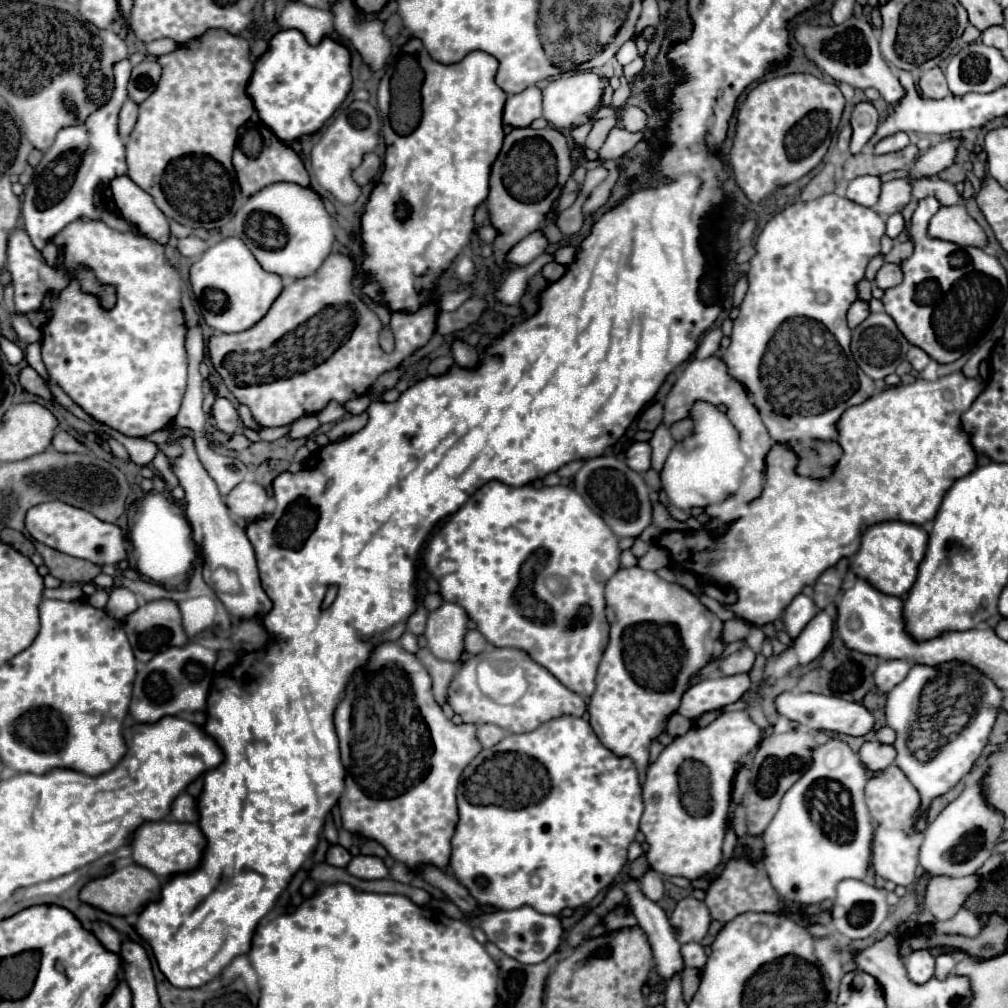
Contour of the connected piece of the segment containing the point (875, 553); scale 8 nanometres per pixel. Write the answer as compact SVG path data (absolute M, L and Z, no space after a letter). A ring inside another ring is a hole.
M884 521L872 525L864 537L860 551L852 559L852 569L858 577L872 583L876 589L888 595L904 595L916 581L918 567L928 549L928 533L920 525L904 521Z

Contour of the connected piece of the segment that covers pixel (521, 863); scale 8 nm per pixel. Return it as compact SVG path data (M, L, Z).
M564 715L564 717L552 719L544 725L540 725L540 729L534 729L530 733L506 735L494 747L482 749L462 773L458 793L456 793L460 821L458 821L456 833L452 837L452 857L450 857L448 869L472 893L472 897L476 897L476 901L480 905L496 905L498 909L518 909L518 907L528 905L540 913L550 913L550 915L558 915L564 907L574 909L574 907L586 905L620 875L620 871L624 869L624 865L628 861L628 857L626 857L628 845L636 837L640 817L642 817L642 809L644 809L642 785L640 785L640 779L636 775L638 775L638 771L632 765L632 759L616 757L612 751L604 749L604 745L600 745L596 733L592 731L590 723L580 719L580 717Z

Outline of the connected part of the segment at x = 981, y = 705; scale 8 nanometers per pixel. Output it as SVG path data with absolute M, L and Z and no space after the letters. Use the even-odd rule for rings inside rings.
M946 661L934 667L916 663L910 669L908 677L888 693L886 707L884 707L886 725L896 731L896 741L894 741L894 749L898 751L896 765L906 773L910 783L920 793L921 804L917 817L924 814L936 797L946 795L950 789L954 789L960 783L964 775L972 771L976 759L982 755L984 747L988 745L988 737L992 733L1000 709L1002 709L1002 691L996 687L996 683L974 665L962 661Z

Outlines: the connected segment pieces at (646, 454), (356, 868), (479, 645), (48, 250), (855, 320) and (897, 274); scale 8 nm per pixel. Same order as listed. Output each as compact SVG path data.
M632 443L626 449L626 463L636 471L650 469L650 445L648 443Z
M356 855L356 857L352 857L346 871L350 875L358 877L358 879L364 879L364 881L384 879L390 873L388 867L384 865L384 861L380 857L372 857L372 855Z
M468 631L464 637L464 649L472 655L482 653L486 649L486 639L478 631Z
M48 239L48 243L44 245L44 249L42 249L42 255L44 255L44 259L50 263L50 265L54 265L56 261L58 261L58 245L52 241L52 239Z
M854 301L848 309L848 327L854 329L856 325L860 325L866 317L870 315L870 309L868 309L868 303L866 301Z
M884 263L874 277L874 283L880 289L896 287L900 281L902 281L902 269L900 269L900 265L894 265L894 263Z

